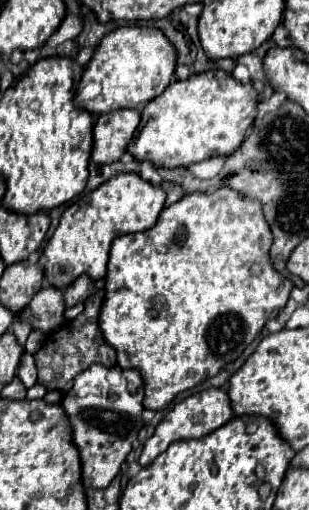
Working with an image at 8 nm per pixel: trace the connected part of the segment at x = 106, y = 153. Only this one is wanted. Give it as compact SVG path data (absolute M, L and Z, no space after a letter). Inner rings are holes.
M121 108L119 112L101 114L95 122L95 144L93 144L93 162L97 164L111 164L117 162L131 142L137 126L141 122L139 110Z

